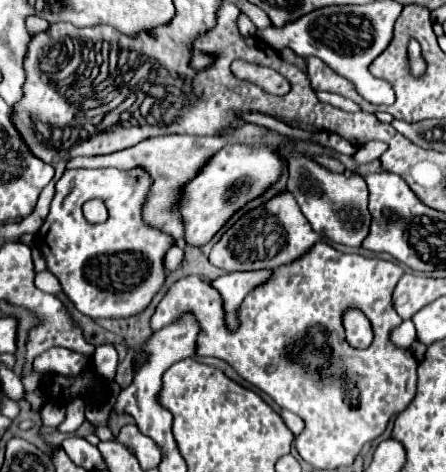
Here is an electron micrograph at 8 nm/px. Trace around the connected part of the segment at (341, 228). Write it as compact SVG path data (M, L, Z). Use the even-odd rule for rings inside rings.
M294 151L288 155L288 181L286 189L294 195L304 217L316 233L328 237L330 241L360 247L370 233L370 211L368 211L368 187L360 173L352 175L326 171L324 165L314 159L296 157Z

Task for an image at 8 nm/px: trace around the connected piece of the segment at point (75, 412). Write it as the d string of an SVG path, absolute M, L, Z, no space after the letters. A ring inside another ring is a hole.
M72 401L68 403L66 407L66 419L62 425L58 425L58 431L60 433L70 433L70 431L76 431L82 423L84 423L84 407L86 403L84 401Z

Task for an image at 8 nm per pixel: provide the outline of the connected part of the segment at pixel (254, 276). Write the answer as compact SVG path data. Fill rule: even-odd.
M260 269L260 271L234 271L218 277L212 285L222 293L224 307L228 313L234 313L236 307L242 303L242 299L256 289L258 285L270 281L274 277L272 269Z

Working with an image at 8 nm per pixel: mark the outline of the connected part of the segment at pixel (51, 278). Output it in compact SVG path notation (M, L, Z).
M48 269L36 273L36 287L42 289L42 291L48 291L48 293L54 293L54 295L62 295L64 293L58 277L54 273L50 273Z

